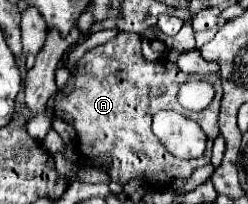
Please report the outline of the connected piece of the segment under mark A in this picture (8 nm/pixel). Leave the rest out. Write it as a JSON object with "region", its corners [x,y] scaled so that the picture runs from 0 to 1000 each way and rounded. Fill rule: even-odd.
{"region":[[[472,162],[448,201],[391,221],[383,240],[351,250],[319,319],[310,319],[310,358],[302,358],[302,446],[278,466],[254,466],[238,485],[222,485],[214,505],[214,544],[230,574],[246,574],[254,593],[286,603],[310,632],[310,691],[319,691],[319,750],[335,770],[383,770],[399,750],[440,750],[448,760],[448,828],[440,828],[440,877],[464,897],[512,897],[520,877],[617,877],[641,917],[681,917],[698,877],[754,877],[794,819],[843,809],[851,779],[851,730],[859,730],[859,691],[883,662],[883,505],[899,475],[899,436],[891,436],[891,387],[883,358],[875,368],[819,368],[819,382],[794,368],[754,368],[738,358],[698,299],[681,289],[641,289],[641,299],[585,299],[569,270],[569,181],[552,162]],[[815,392],[851,407],[867,426],[867,475],[859,495],[835,515],[835,534],[802,544],[802,554],[770,554],[746,544],[722,495],[714,495],[714,456],[730,407],[762,407],[762,397]],[[641,534],[698,534],[722,544],[738,564],[754,564],[762,583],[794,593],[802,623],[827,642],[835,662],[835,730],[819,750],[819,770],[786,779],[786,789],[722,789],[714,770],[690,770],[665,730],[657,701],[625,672],[625,652],[609,642],[609,574],[617,554],[633,554]]]}

